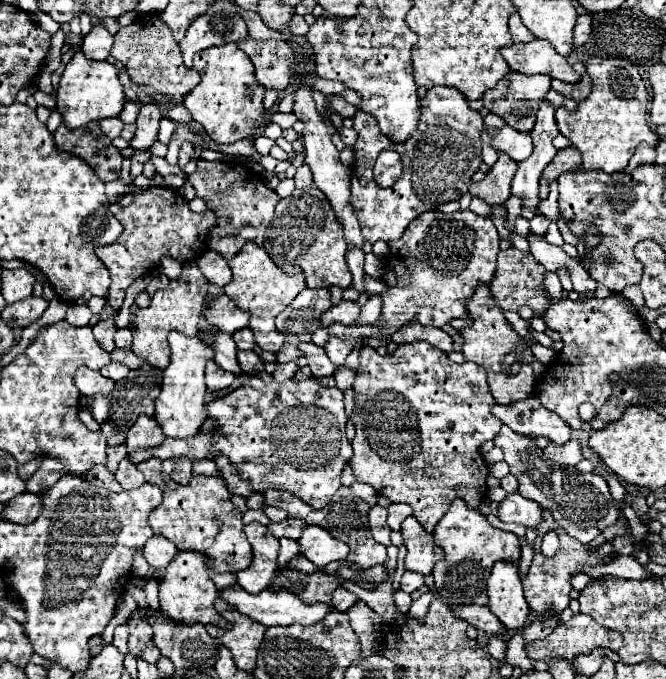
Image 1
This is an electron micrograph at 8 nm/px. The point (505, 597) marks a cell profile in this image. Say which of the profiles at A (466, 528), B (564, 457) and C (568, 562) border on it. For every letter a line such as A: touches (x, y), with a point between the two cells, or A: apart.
A: touches (489, 576)
B: apart
C: touches (525, 596)

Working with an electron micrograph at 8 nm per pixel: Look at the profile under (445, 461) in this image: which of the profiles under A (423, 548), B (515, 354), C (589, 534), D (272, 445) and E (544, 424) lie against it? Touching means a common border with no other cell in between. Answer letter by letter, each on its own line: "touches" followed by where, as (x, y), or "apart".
A: touches (421, 525)
B: touches (485, 378)
C: touches (497, 432)
D: touches (352, 453)
E: touches (494, 415)

